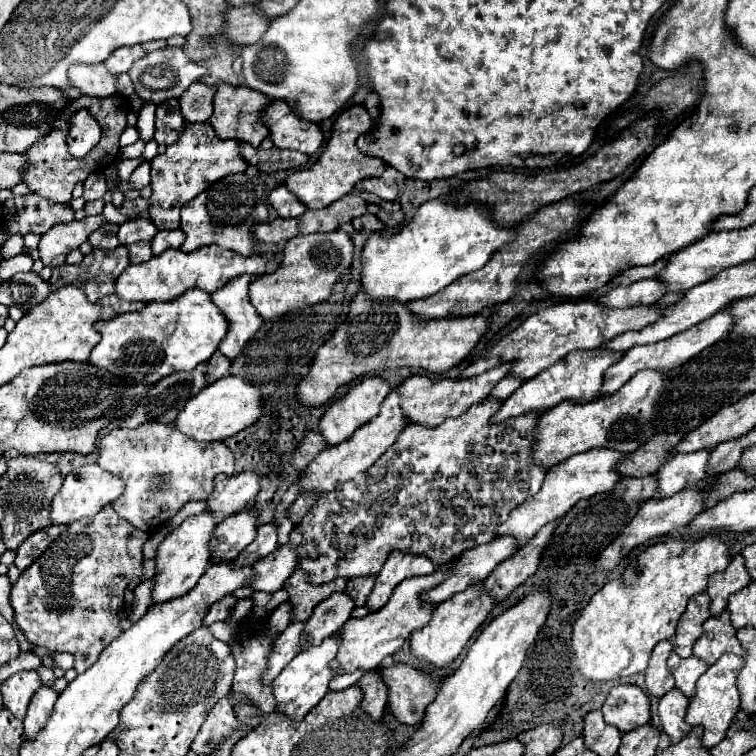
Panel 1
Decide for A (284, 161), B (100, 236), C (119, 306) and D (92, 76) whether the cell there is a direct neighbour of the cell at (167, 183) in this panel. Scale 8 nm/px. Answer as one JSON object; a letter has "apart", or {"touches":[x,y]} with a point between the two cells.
{"A":{"touches":[241,155]},"B":"apart","C":"apart","D":"apart"}

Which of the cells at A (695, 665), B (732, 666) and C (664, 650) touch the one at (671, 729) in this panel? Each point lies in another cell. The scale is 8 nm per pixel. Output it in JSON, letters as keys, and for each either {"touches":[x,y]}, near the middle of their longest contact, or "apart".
{"A":{"touches":[681,692]},"B":{"touches":[685,714]},"C":{"touches":[667,692]}}

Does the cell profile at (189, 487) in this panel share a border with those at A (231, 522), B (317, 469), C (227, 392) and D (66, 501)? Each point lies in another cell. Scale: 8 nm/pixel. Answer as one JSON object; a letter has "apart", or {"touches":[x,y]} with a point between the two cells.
{"A":"apart","B":"apart","C":{"touches":[195,438]},"D":{"touches":[113,475]}}

